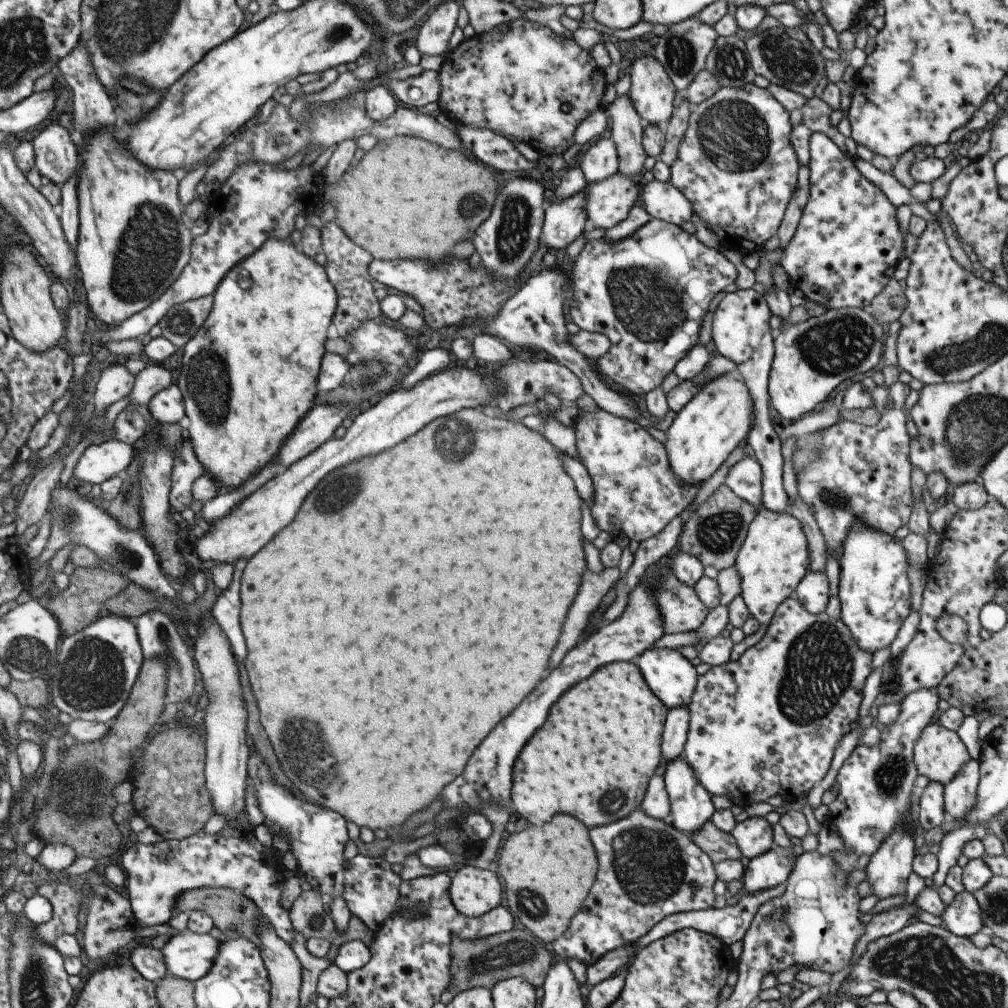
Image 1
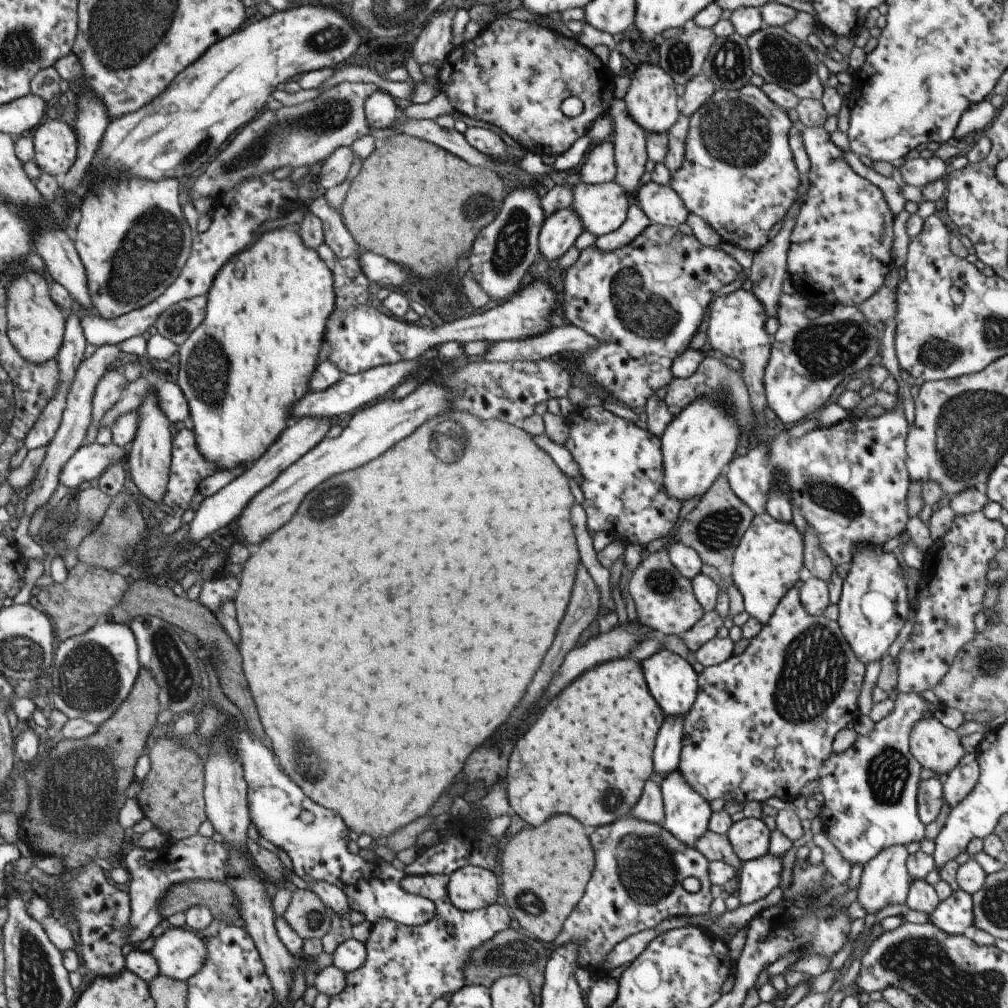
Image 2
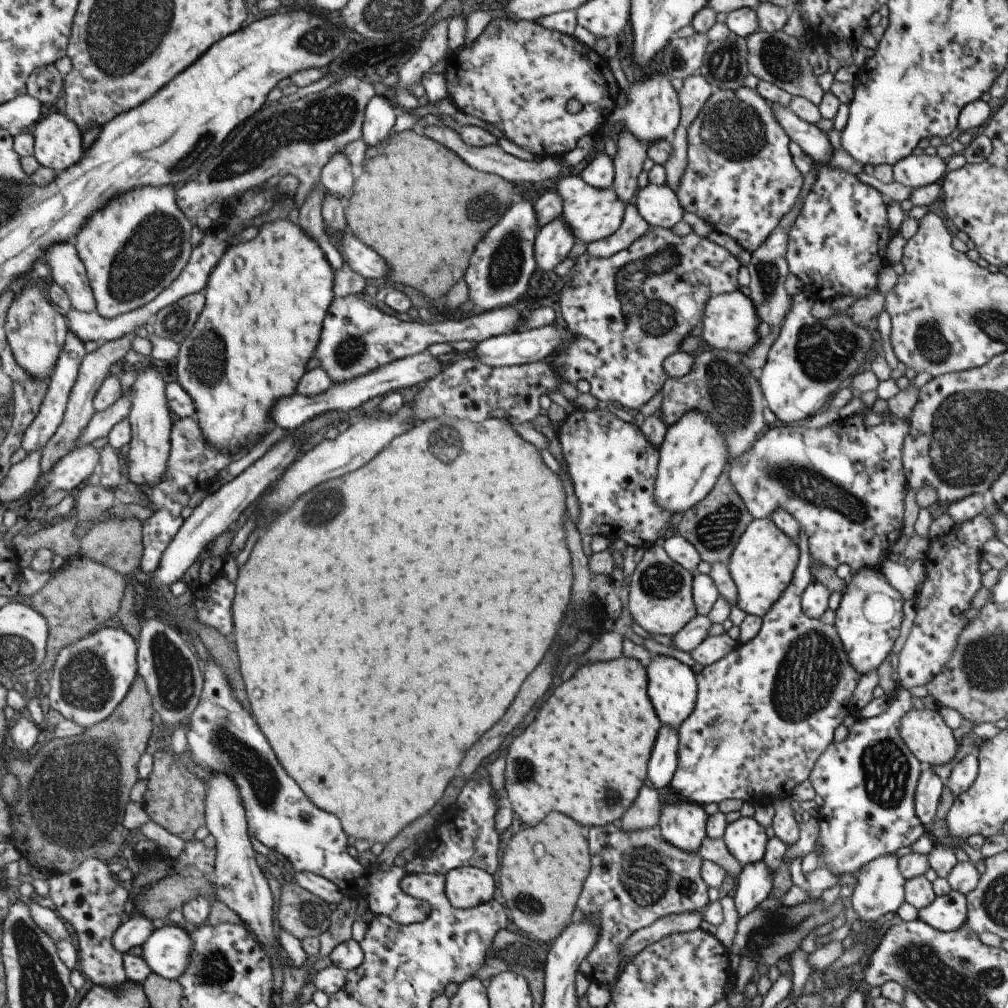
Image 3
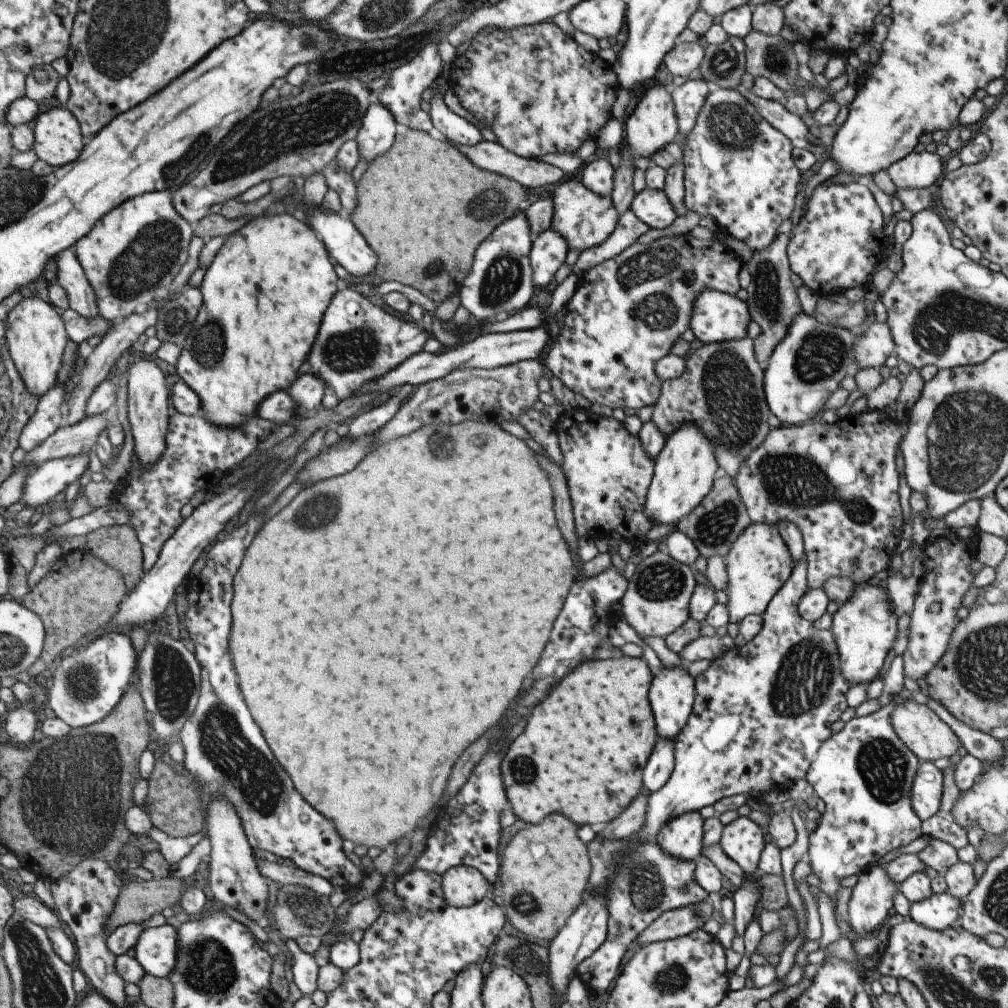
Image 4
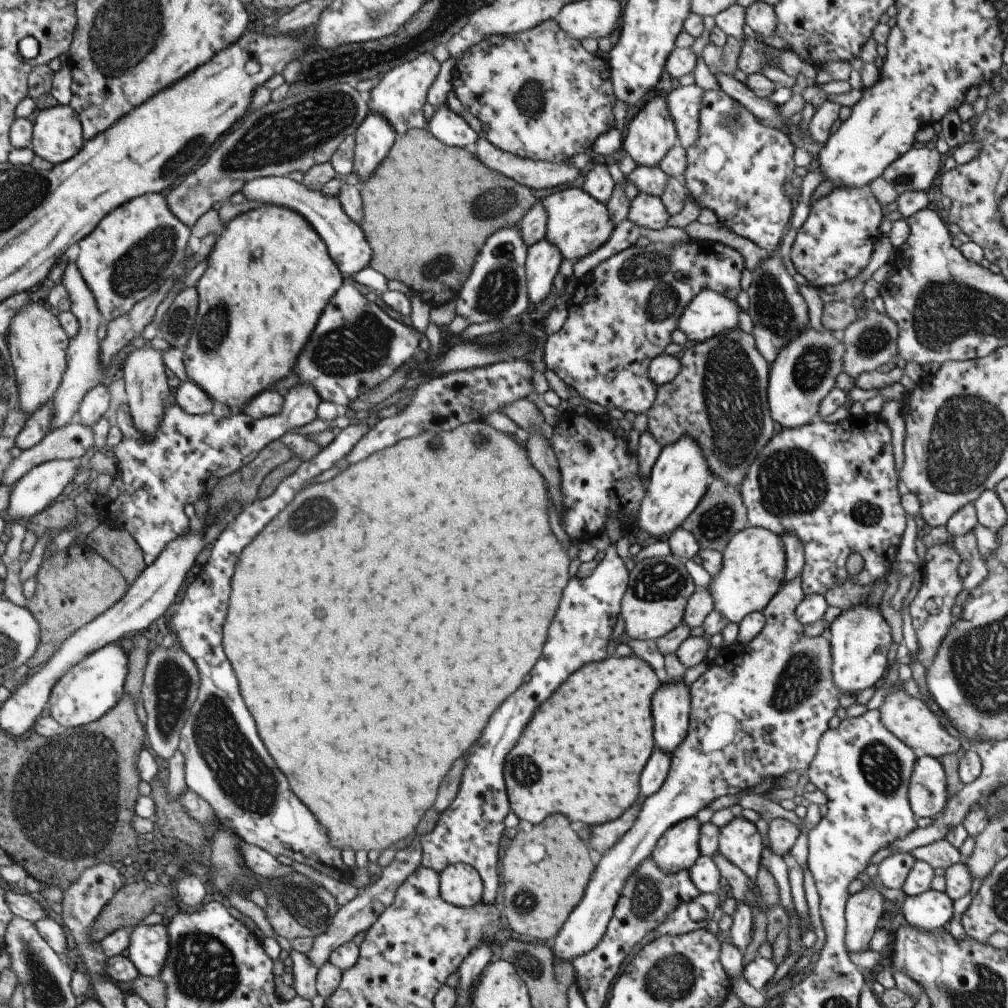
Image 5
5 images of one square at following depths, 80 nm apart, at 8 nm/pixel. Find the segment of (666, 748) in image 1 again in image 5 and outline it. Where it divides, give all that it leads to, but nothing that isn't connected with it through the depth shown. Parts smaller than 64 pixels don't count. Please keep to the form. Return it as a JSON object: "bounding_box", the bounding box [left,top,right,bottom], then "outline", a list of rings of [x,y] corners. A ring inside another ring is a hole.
{"bounding_box":[638,747,670,798],"outline":[[[654,747],[638,778],[641,798],[653,794],[663,784],[669,767],[670,756]]]}

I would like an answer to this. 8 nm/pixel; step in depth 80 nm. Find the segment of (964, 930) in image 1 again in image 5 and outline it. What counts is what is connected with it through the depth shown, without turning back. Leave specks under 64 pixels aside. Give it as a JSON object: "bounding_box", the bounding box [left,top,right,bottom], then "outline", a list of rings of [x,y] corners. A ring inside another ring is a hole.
{"bounding_box":[901,888,952,931],"outline":[[[931,888],[917,896],[905,897],[901,914],[908,925],[934,931],[947,925],[952,913],[952,900]]]}

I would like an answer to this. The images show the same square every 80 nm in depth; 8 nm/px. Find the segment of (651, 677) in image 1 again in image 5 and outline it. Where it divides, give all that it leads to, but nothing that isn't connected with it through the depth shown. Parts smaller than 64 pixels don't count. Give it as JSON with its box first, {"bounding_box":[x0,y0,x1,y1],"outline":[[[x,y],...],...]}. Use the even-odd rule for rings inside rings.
{"bounding_box":[650,678,690,756],"outline":[[[683,678],[667,684],[661,682],[650,698],[654,746],[669,756],[686,735],[690,711],[688,686]]]}

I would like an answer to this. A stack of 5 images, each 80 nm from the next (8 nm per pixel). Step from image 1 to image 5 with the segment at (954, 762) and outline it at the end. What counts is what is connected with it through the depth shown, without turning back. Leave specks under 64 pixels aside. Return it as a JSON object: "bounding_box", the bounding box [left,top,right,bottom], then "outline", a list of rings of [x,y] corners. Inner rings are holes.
{"bounding_box":[878,689,959,759],"outline":[[[903,689],[889,692],[878,711],[881,724],[895,738],[903,741],[903,744],[915,752],[917,757],[927,755],[937,759],[943,754],[955,754],[959,750],[959,740],[943,728],[939,719],[929,710],[923,700],[908,696]]]}

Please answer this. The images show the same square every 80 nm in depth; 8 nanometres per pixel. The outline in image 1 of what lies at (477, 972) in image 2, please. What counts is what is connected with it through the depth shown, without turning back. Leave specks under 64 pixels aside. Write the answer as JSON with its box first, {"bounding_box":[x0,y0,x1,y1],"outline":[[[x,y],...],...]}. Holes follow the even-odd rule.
{"bounding_box":[439,926,555,1004],"outline":[[[516,926],[503,933],[494,933],[473,940],[453,938],[450,944],[450,981],[439,995],[441,1004],[449,1001],[461,991],[481,987],[490,990],[492,985],[508,977],[523,977],[533,988],[542,986],[548,968],[555,956],[548,947],[534,937],[525,928]]]}

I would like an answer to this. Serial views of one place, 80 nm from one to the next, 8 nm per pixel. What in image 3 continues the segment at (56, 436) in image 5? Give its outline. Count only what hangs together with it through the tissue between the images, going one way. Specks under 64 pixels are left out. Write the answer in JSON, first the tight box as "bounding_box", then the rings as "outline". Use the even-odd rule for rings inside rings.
{"bounding_box":[76,389,131,446],"outline":[[[127,389],[111,406],[104,411],[94,411],[89,424],[82,430],[76,446],[86,445],[99,437],[106,437],[111,427],[129,414],[131,393]]]}

